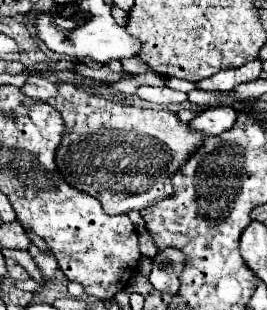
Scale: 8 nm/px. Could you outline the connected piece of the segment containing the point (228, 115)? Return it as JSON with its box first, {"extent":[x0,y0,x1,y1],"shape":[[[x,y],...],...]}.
{"extent":[188,107,236,135],"shape":[[[208,107],[198,113],[188,125],[192,131],[204,131],[204,135],[220,135],[228,131],[236,121],[236,111],[228,107]]]}

